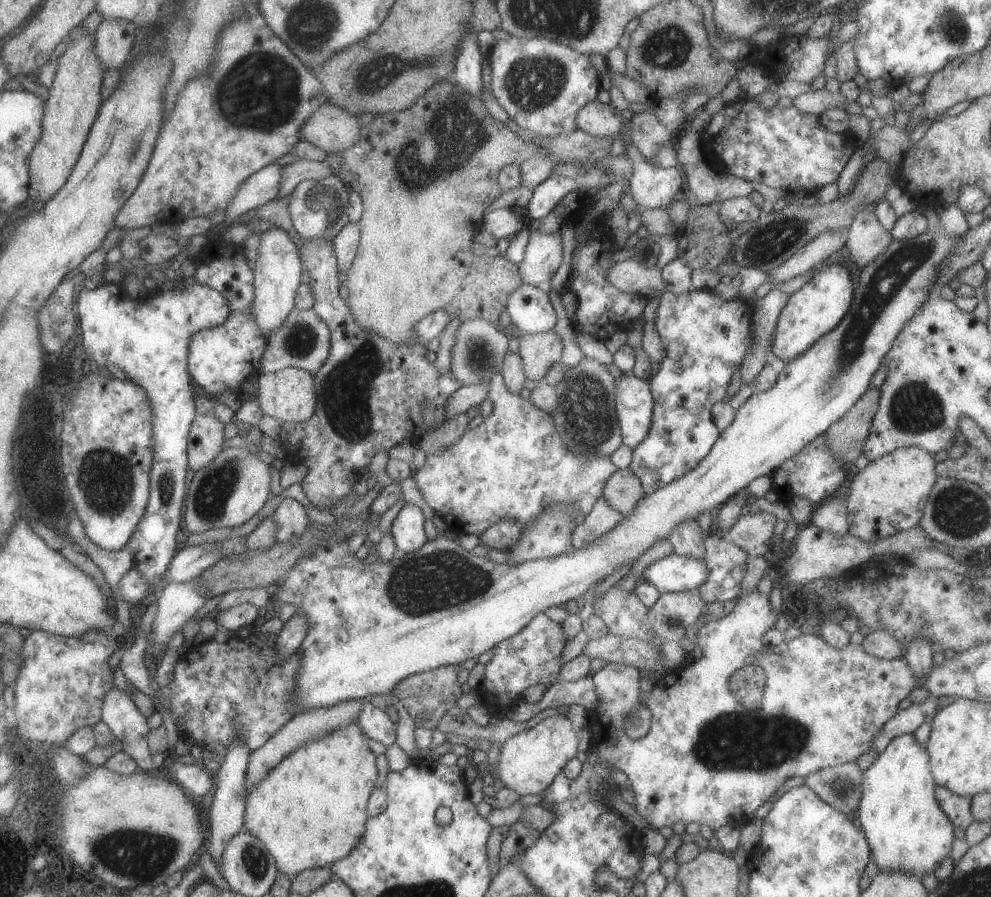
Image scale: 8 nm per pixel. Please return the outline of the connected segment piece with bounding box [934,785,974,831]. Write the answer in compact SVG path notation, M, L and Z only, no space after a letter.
M939 785L935 787L934 797L939 808L942 808L942 811L955 828L960 828L964 831L969 826L969 823L974 820L970 811L971 797L953 794L950 790Z

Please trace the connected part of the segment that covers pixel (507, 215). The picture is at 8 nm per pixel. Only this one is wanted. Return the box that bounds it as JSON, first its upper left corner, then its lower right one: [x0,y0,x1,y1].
[482,209,529,240]

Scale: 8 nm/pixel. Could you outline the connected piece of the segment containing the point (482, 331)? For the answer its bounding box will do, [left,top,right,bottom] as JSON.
[450,319,511,387]

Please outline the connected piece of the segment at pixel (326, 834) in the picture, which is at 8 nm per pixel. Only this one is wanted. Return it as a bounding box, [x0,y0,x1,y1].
[244,724,381,878]

